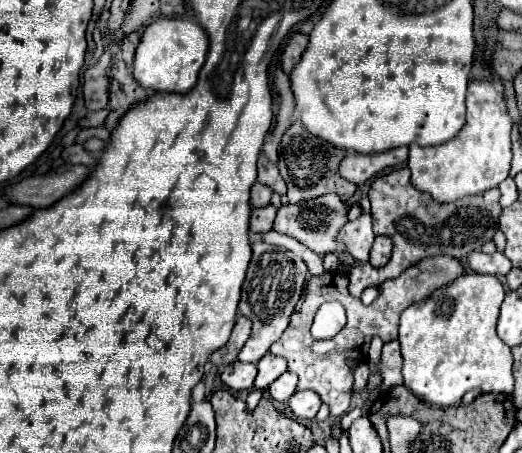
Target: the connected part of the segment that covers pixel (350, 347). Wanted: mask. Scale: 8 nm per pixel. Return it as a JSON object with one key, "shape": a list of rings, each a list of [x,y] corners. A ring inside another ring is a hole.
{"shape":[[[428,256],[428,258],[420,260],[418,264],[412,264],[410,268],[406,268],[398,278],[384,281],[380,285],[380,295],[370,306],[364,306],[358,298],[348,294],[348,288],[346,288],[348,276],[338,276],[338,272],[326,272],[320,278],[312,276],[306,284],[306,292],[300,300],[298,310],[290,318],[290,326],[286,328],[282,338],[276,344],[272,344],[270,352],[280,354],[288,360],[288,370],[298,376],[298,390],[310,388],[310,390],[318,392],[322,402],[326,402],[330,406],[330,416],[340,418],[350,408],[352,384],[354,384],[354,376],[352,376],[346,360],[348,358],[366,360],[368,350],[364,350],[364,348],[368,346],[368,340],[372,334],[378,334],[384,342],[396,340],[398,338],[398,318],[400,318],[402,310],[406,310],[410,304],[414,304],[418,300],[424,300],[436,288],[454,282],[462,274],[464,274],[462,260],[452,258],[452,256]],[[330,300],[338,300],[346,308],[348,324],[330,340],[314,340],[310,336],[310,326],[312,326],[314,314],[324,302],[330,302]]]}

